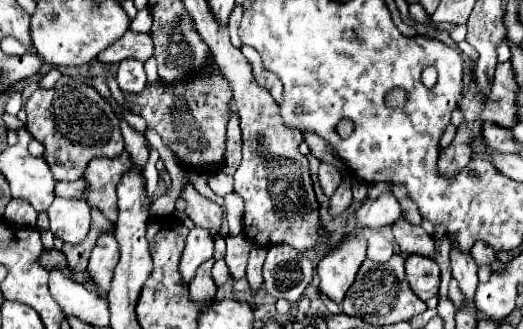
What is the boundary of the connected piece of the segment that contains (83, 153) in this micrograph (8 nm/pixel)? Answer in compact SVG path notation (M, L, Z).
M62 76L56 88L36 90L24 110L28 114L26 128L34 140L44 144L44 158L56 180L78 180L84 176L90 158L116 158L124 152L120 134L120 118L112 106L88 84L72 82L72 76Z

